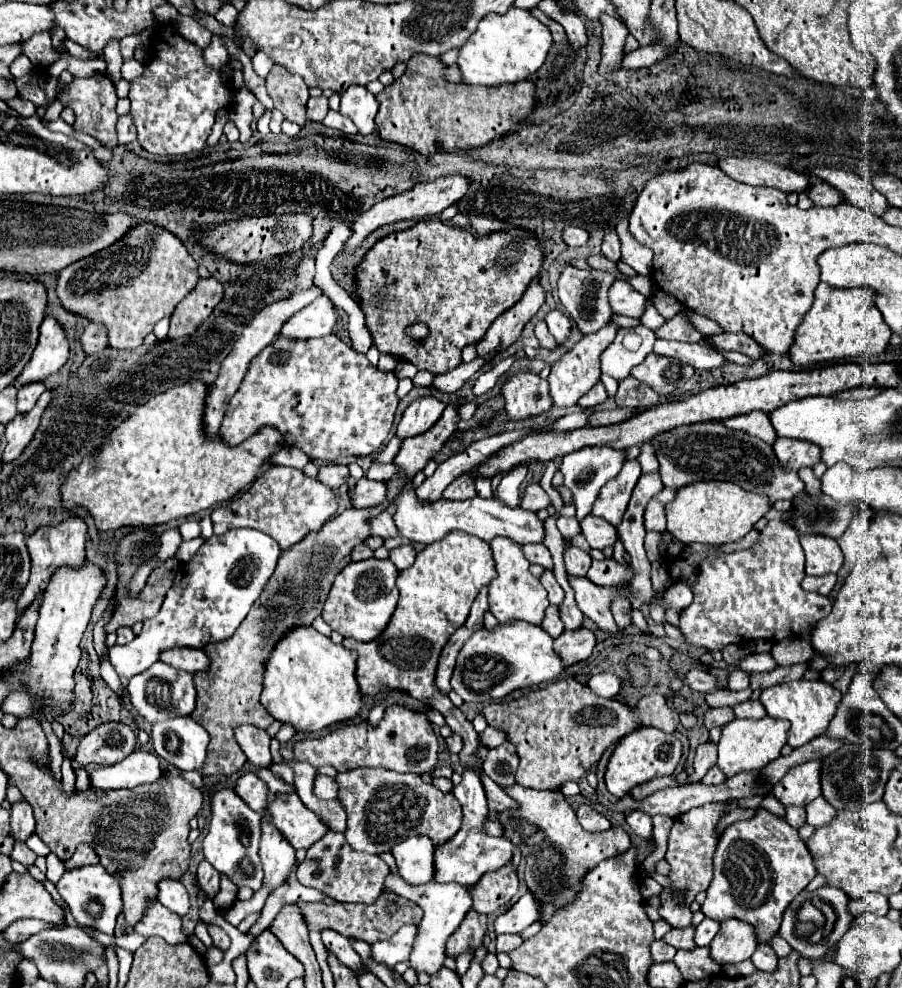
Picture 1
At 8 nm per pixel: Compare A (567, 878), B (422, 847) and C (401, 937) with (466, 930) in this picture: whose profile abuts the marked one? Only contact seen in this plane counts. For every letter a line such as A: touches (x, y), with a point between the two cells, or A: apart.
A: apart
B: apart
C: apart

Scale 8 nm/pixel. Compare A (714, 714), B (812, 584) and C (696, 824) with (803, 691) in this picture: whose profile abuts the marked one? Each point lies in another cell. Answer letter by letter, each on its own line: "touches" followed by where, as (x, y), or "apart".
A: apart
B: apart
C: apart

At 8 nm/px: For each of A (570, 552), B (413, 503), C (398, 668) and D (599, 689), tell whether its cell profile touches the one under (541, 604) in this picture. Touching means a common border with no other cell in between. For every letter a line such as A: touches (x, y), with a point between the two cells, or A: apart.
A: apart
B: touches (508, 538)
C: touches (494, 562)
D: apart

